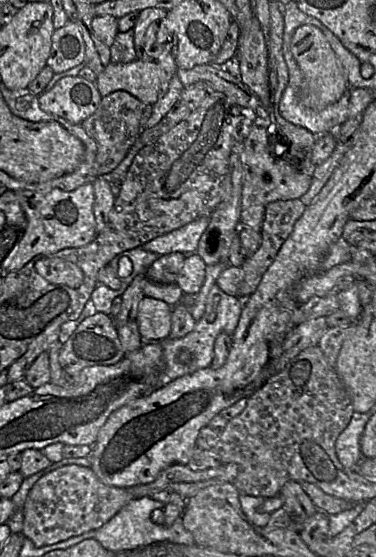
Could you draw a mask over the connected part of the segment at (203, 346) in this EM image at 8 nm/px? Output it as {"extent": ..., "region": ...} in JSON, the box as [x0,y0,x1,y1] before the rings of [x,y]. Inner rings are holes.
{"extent":[160,284,242,386],"region":[[[214,284],[207,296],[204,314],[196,323],[194,329],[182,338],[167,338],[160,341],[166,363],[160,386],[183,375],[190,374],[198,369],[211,367],[214,360],[214,343],[216,337],[220,333],[225,332],[231,338],[239,322],[242,308],[242,299],[226,294],[216,284]],[[183,350],[187,350],[192,353],[192,360],[188,364],[183,364],[178,360],[178,355]]]}

